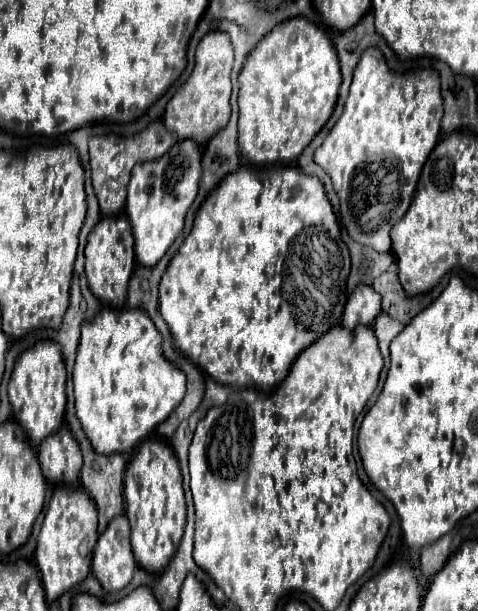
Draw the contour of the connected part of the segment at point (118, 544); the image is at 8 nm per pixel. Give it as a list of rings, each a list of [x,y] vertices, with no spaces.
[[[117,516],[95,544],[93,574],[99,578],[105,592],[117,592],[131,582],[135,568],[137,564],[129,544],[129,520]]]

